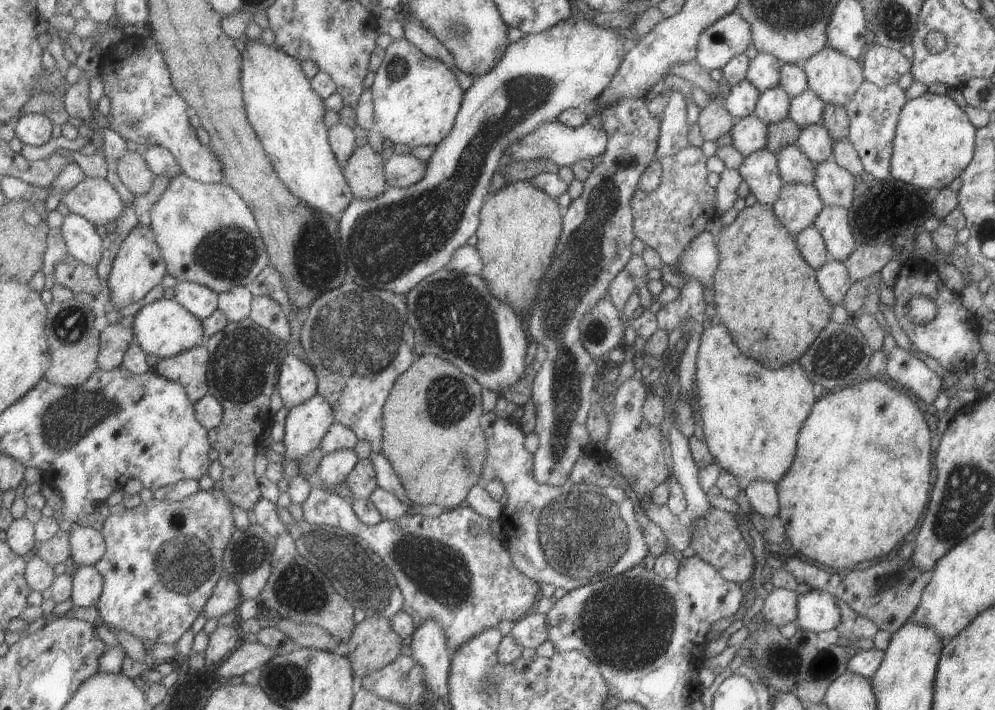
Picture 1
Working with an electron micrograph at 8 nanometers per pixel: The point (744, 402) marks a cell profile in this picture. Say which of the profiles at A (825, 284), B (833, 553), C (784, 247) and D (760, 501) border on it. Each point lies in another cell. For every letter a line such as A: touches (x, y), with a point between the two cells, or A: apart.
A: apart
B: touches (795, 444)
C: touches (752, 358)
D: touches (760, 480)

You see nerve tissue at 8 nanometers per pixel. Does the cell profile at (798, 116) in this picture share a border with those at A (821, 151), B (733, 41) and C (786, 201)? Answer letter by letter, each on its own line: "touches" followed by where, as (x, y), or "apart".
A: touches (812, 124)
B: apart
C: apart

